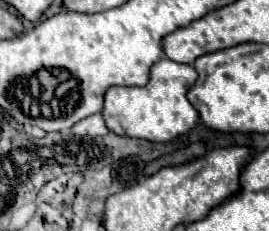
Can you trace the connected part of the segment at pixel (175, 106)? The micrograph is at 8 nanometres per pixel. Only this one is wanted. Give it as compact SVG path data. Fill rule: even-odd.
M162 57L152 65L150 81L144 87L112 85L106 91L106 99L102 107L102 117L108 131L116 135L138 137L138 139L156 141L156 143L164 143L178 135L188 133L198 121L198 111L186 99L186 91L194 85L196 77L198 73L192 65L174 63Z

